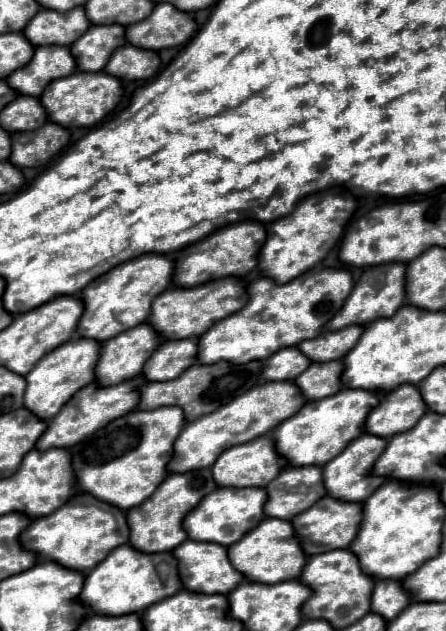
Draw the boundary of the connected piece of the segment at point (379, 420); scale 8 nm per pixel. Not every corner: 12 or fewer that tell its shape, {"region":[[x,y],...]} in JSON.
{"region":[[405,383],[381,397],[363,431],[389,439],[425,411]]}

